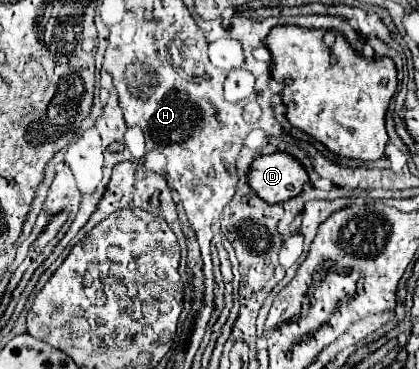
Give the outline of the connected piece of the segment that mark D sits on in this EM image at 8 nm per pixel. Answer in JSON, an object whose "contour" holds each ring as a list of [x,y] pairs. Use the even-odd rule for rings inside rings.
{"contour":[[[288,153],[260,155],[250,165],[250,187],[268,203],[282,203],[300,195],[306,183],[304,165]]]}

